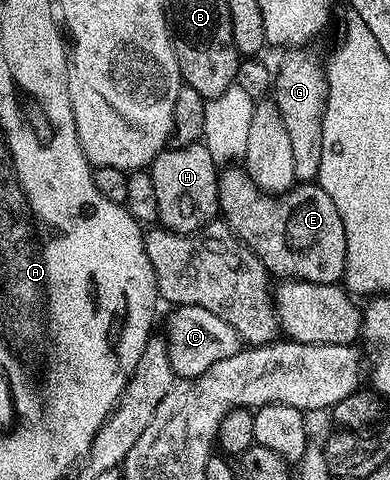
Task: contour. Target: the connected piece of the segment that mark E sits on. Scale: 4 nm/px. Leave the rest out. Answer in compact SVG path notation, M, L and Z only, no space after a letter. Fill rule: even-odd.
M243 168L224 169L219 176L219 209L222 221L260 258L268 275L279 280L298 280L330 286L343 282L343 273L347 267L345 224L341 220L341 212L337 212L337 204L329 200L329 192L325 192L317 184L295 184L278 200L272 200L255 186Z

